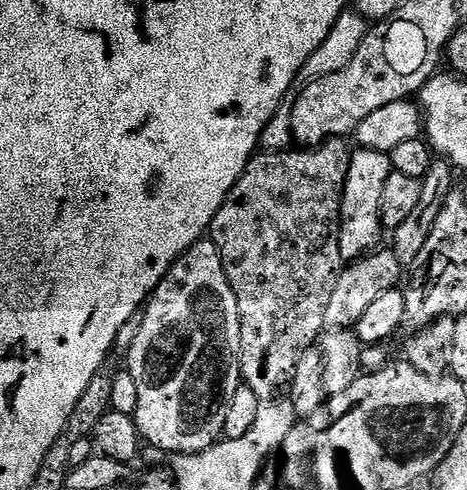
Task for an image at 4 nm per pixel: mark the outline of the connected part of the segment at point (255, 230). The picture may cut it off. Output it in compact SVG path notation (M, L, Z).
M331 139L322 143L316 149L286 149L284 151L271 151L268 153L254 154L249 160L245 171L235 181L231 193L227 193L227 201L215 213L213 223L209 226L208 234L213 243L219 249L219 257L223 261L223 269L227 273L227 281L235 293L235 301L239 305L239 317L241 318L241 378L244 386L255 393L263 401L272 401L282 394L281 391L290 386L293 374L302 357L311 349L314 343L321 338L326 330L325 318L327 317L327 305L331 302L331 293L335 293L335 281L343 270L343 260L339 249L339 233L341 232L341 194L347 181L347 169L349 168L349 156L351 147L348 147L345 139Z

